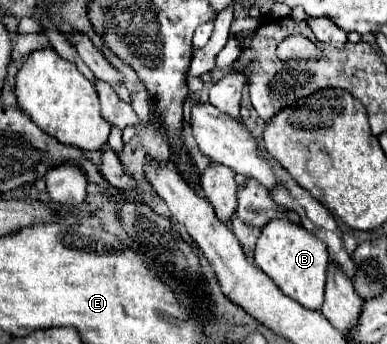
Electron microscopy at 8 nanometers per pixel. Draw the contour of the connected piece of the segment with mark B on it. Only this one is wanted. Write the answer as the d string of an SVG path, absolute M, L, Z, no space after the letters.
M272 219L260 233L254 249L256 265L280 287L284 295L298 301L306 309L320 311L324 303L324 281L328 267L326 245L318 241L312 233L284 219Z

